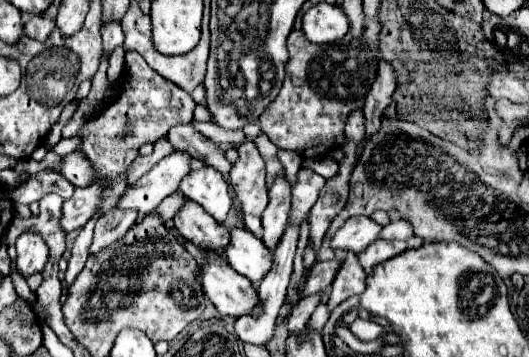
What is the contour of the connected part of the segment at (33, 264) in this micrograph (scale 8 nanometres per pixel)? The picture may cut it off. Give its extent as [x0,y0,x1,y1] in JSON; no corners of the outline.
[17,230,47,276]

